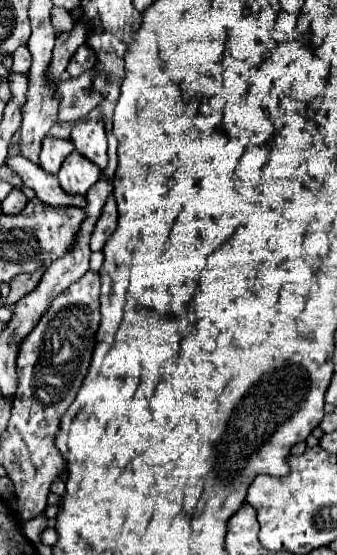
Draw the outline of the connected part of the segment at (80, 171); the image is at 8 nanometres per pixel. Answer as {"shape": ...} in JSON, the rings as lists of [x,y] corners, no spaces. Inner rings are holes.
{"shape":[[[72,151],[58,171],[62,189],[72,195],[86,195],[86,191],[100,179],[100,175],[102,171],[94,167],[94,163],[90,163],[88,159],[82,159],[78,151]]]}

